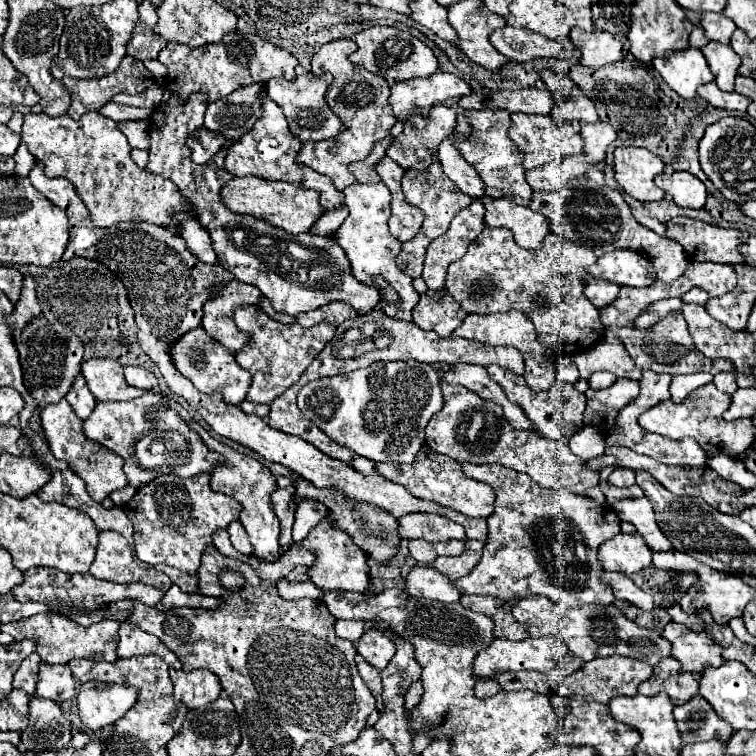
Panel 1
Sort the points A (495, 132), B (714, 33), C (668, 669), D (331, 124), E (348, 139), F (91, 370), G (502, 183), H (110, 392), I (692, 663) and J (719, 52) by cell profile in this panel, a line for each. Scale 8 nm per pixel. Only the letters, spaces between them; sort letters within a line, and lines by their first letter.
A G
B
C
D
E
F H
I
J

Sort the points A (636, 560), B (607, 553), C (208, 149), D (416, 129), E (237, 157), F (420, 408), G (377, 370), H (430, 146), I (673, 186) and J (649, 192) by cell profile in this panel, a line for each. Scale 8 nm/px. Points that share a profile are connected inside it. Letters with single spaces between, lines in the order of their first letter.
A B
C
D H
E
F G
I
J

